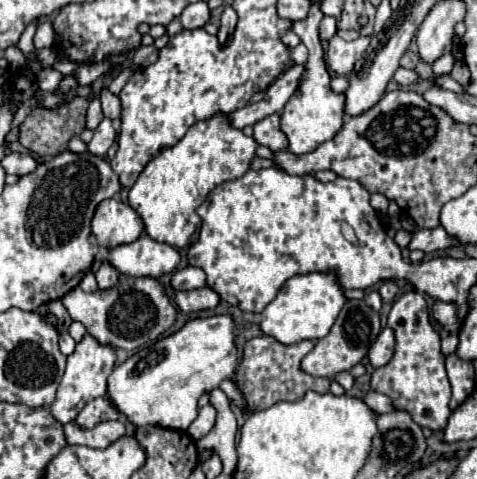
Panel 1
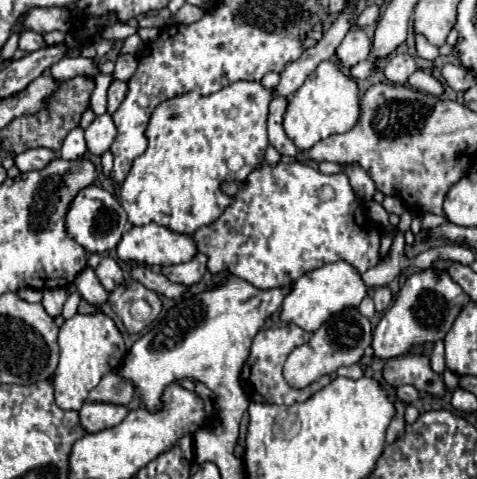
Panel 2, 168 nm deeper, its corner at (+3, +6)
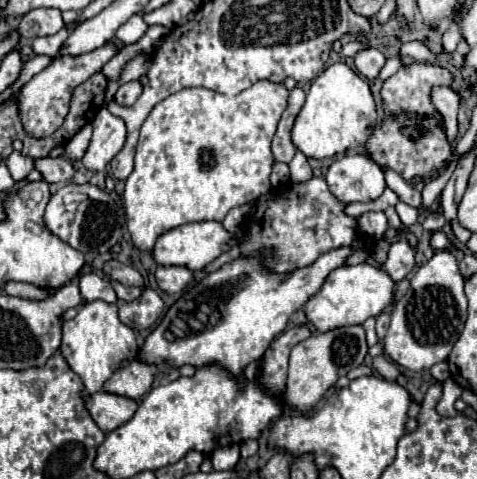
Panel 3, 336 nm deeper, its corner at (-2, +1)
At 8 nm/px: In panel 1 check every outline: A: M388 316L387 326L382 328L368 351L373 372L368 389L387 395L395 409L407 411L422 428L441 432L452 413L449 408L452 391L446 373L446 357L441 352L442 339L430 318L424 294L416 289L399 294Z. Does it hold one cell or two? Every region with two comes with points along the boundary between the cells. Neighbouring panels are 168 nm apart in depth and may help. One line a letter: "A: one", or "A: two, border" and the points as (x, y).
A: two, border (387, 326), (394, 332), (395, 338), (392, 357), (384, 365), (372, 369)

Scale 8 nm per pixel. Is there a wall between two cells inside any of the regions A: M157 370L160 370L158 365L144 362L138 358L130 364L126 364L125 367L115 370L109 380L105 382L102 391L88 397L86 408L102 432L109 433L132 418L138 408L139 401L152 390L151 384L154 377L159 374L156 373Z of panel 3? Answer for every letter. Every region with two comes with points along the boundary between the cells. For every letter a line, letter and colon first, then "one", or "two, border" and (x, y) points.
A: two, border (102, 391), (111, 391), (126, 397), (132, 397), (138, 401)

